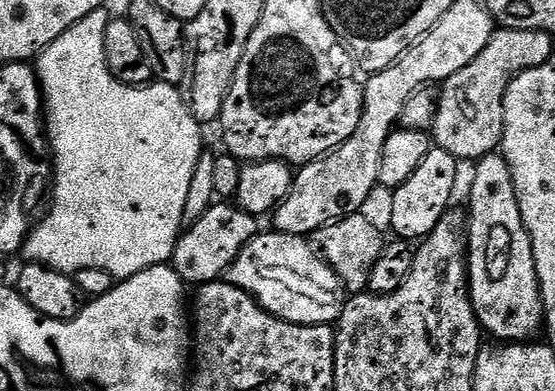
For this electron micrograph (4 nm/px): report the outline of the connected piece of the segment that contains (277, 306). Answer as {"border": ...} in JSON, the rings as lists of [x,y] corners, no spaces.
{"border":[[[276,231],[268,232],[258,232],[257,237],[251,239],[251,243],[243,247],[243,251],[239,251],[227,274],[229,284],[247,291],[268,313],[290,321],[293,325],[333,325],[341,316],[341,308],[347,300],[339,275],[306,238]]]}

